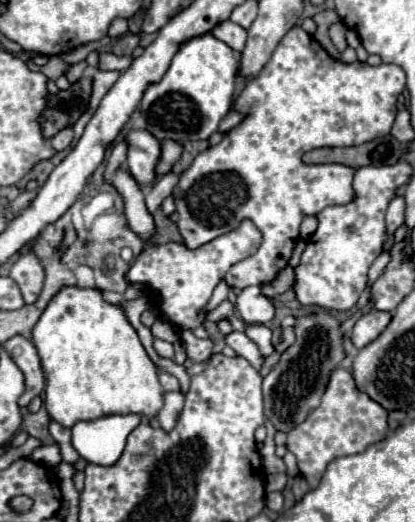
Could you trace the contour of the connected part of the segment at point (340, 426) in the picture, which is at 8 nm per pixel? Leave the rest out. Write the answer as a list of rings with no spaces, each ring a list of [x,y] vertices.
[[[336,369],[332,373],[332,381],[320,403],[320,413],[314,413],[300,425],[300,429],[292,429],[288,433],[286,447],[296,455],[300,473],[306,477],[310,487],[314,489],[326,469],[326,465],[342,455],[362,453],[368,445],[382,441],[388,431],[388,411],[372,401],[366,393],[356,389],[352,375],[346,369]]]

